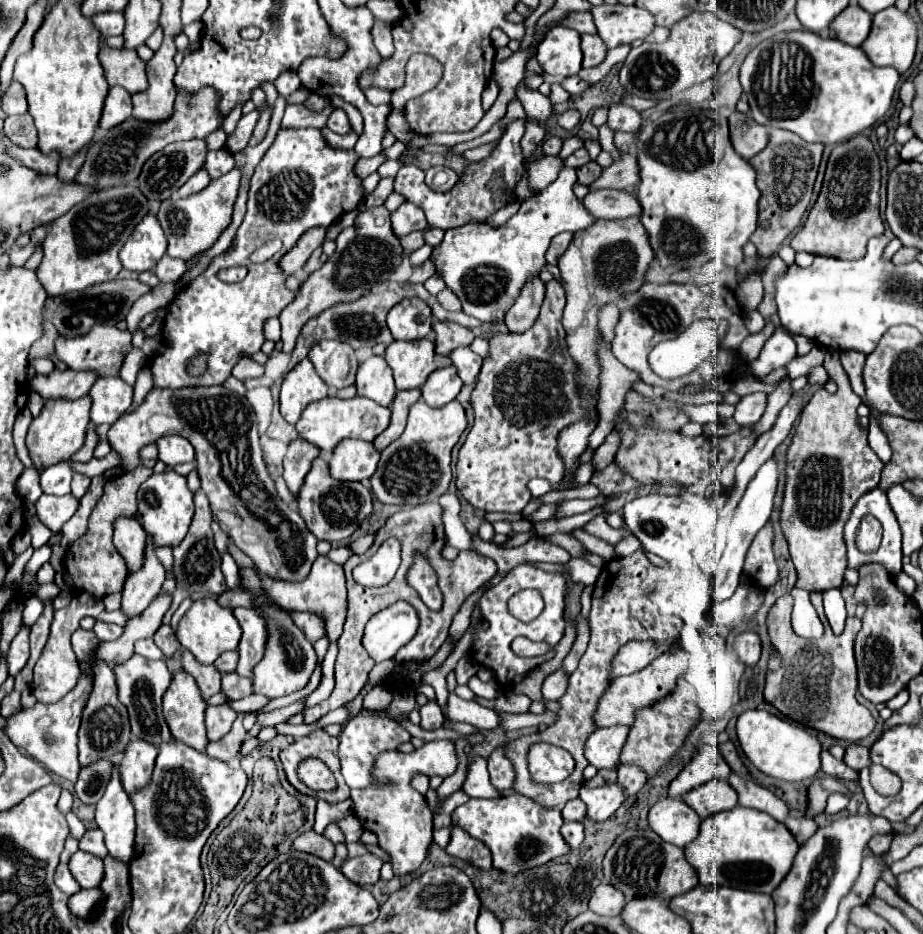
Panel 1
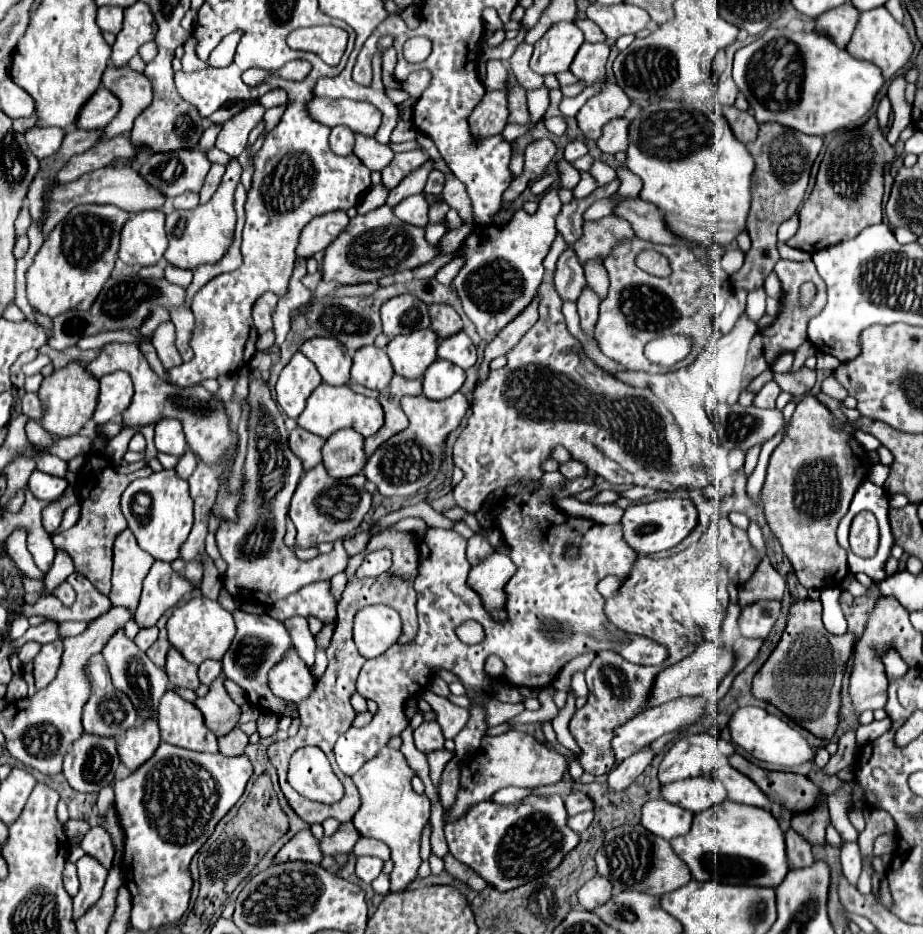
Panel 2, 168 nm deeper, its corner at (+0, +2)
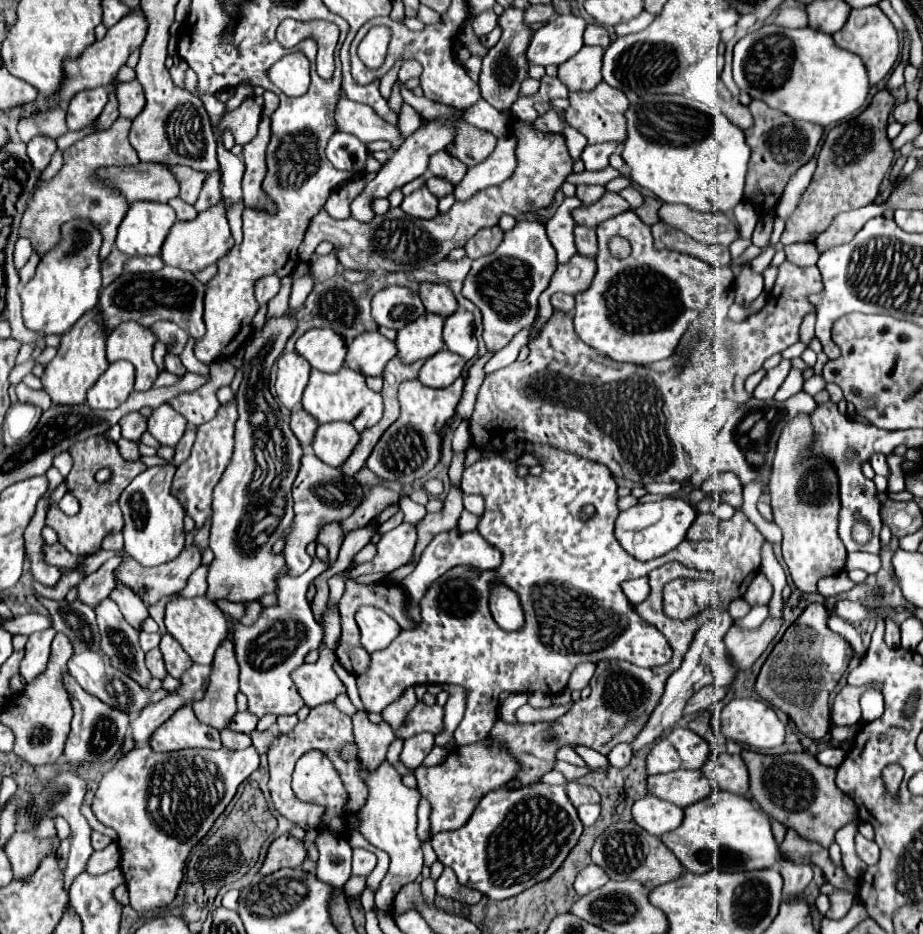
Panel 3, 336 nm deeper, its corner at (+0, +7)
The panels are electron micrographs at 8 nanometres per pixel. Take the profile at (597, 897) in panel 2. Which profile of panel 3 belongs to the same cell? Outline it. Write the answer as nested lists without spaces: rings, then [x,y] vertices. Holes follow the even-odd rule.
[[[587,865],[575,879],[575,891],[577,895],[585,895],[589,891],[595,891],[599,889],[601,885],[605,885],[609,881],[607,873],[599,867],[599,865]]]

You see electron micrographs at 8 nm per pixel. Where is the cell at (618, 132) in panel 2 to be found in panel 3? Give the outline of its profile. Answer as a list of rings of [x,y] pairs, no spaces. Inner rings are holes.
[[[603,143],[603,145],[587,145],[583,149],[583,163],[587,171],[601,171],[609,165],[609,155],[615,151],[617,143]]]

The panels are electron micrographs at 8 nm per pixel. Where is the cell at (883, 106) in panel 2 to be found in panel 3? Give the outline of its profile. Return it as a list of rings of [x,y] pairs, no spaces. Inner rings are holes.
[[[899,61],[899,65],[895,67],[895,71],[891,73],[891,77],[889,77],[889,83],[887,83],[887,91],[893,91],[893,89],[897,89],[897,87],[901,87],[903,85],[903,69],[905,69],[907,65],[903,63],[903,61]]]

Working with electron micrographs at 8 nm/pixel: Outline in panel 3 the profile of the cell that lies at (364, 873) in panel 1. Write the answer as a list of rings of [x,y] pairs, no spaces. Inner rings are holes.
[[[353,849],[353,873],[355,875],[369,875],[375,867],[377,859],[371,851],[367,849]]]

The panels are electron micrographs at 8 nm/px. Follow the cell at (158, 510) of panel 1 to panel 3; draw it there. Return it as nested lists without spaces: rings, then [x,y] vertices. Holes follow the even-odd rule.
[[[175,465],[147,467],[127,485],[127,489],[121,493],[119,499],[125,517],[125,527],[123,527],[125,553],[143,567],[155,567],[173,561],[185,545],[185,529],[183,529],[185,509],[177,501],[177,497],[171,495],[173,473]]]

